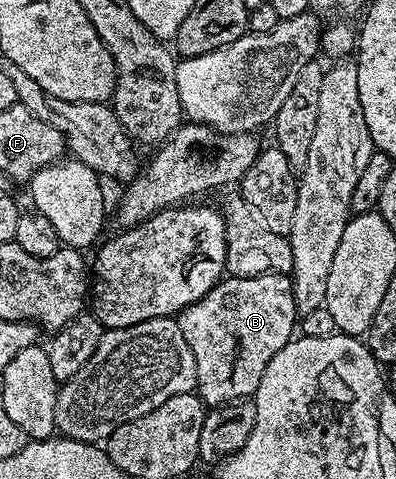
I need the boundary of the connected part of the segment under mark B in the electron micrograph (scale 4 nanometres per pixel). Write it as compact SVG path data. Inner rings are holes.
M265 273L255 277L223 276L221 281L196 303L177 314L180 335L192 347L196 359L196 392L208 407L229 401L253 398L264 379L264 367L296 333L298 308L294 305L294 287L284 273Z

